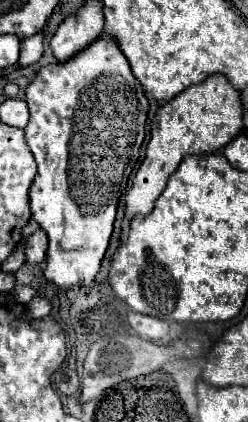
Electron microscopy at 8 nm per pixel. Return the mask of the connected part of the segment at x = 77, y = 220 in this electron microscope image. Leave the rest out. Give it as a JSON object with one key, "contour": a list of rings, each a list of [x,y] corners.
{"contour":[[[100,33],[98,41],[84,47],[84,53],[76,53],[64,63],[40,67],[34,81],[28,83],[24,91],[24,101],[30,109],[24,137],[38,163],[38,175],[30,187],[30,209],[32,219],[38,221],[50,239],[44,275],[64,289],[90,285],[108,249],[120,195],[128,187],[130,171],[140,157],[140,147],[146,137],[148,101],[130,63],[124,53],[120,53],[116,39],[104,33]]]}

